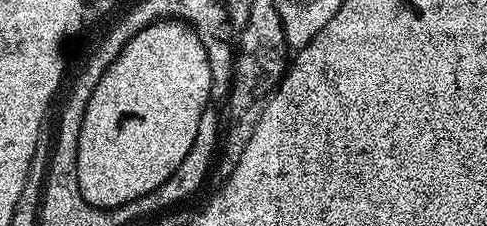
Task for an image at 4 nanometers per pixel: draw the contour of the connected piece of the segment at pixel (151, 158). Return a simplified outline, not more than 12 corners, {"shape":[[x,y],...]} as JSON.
{"shape":[[188,22],[128,40],[84,108],[76,176],[115,210],[189,159],[211,105]]}

